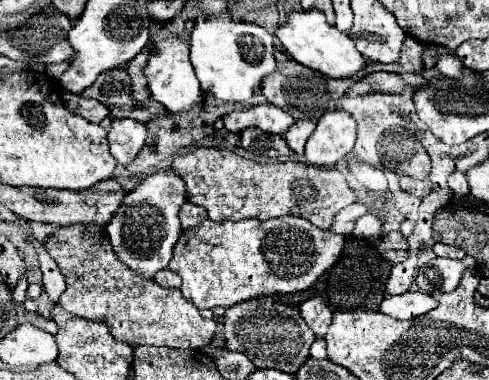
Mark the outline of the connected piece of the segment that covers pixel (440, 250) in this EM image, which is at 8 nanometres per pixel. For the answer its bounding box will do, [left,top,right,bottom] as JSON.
[433,242,467,258]

